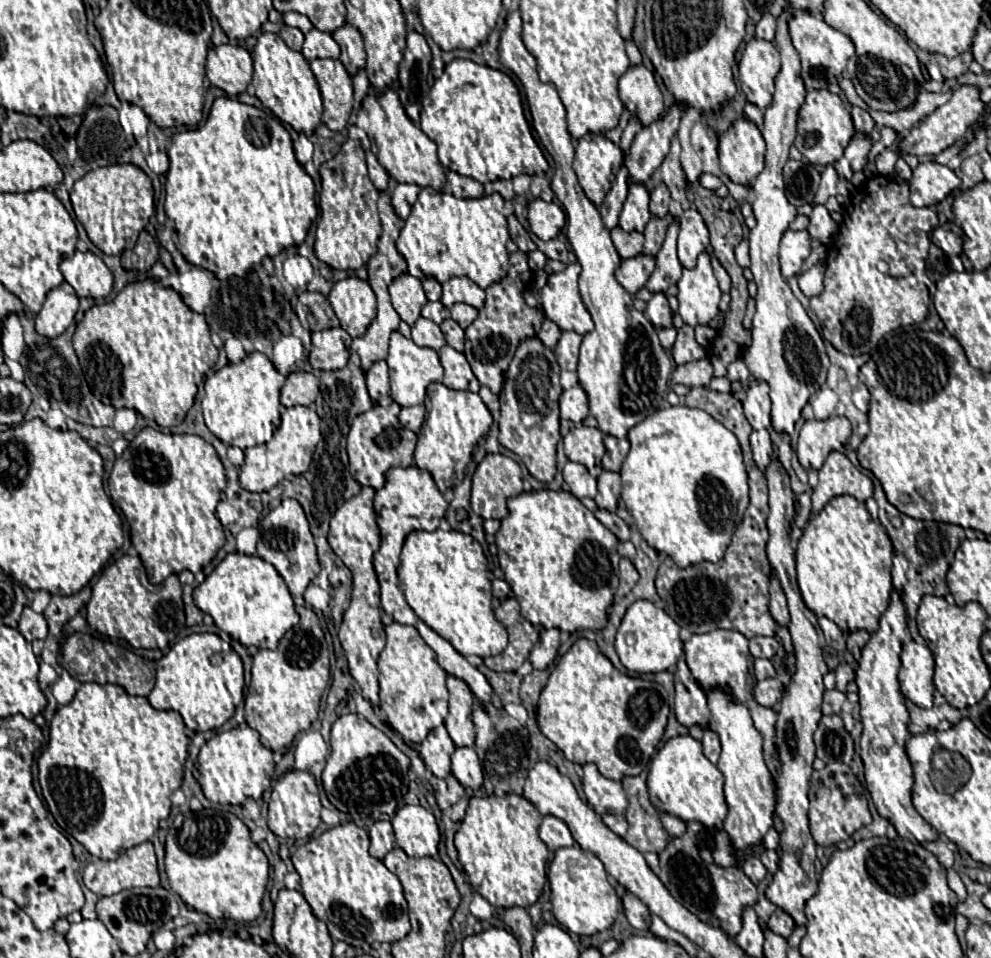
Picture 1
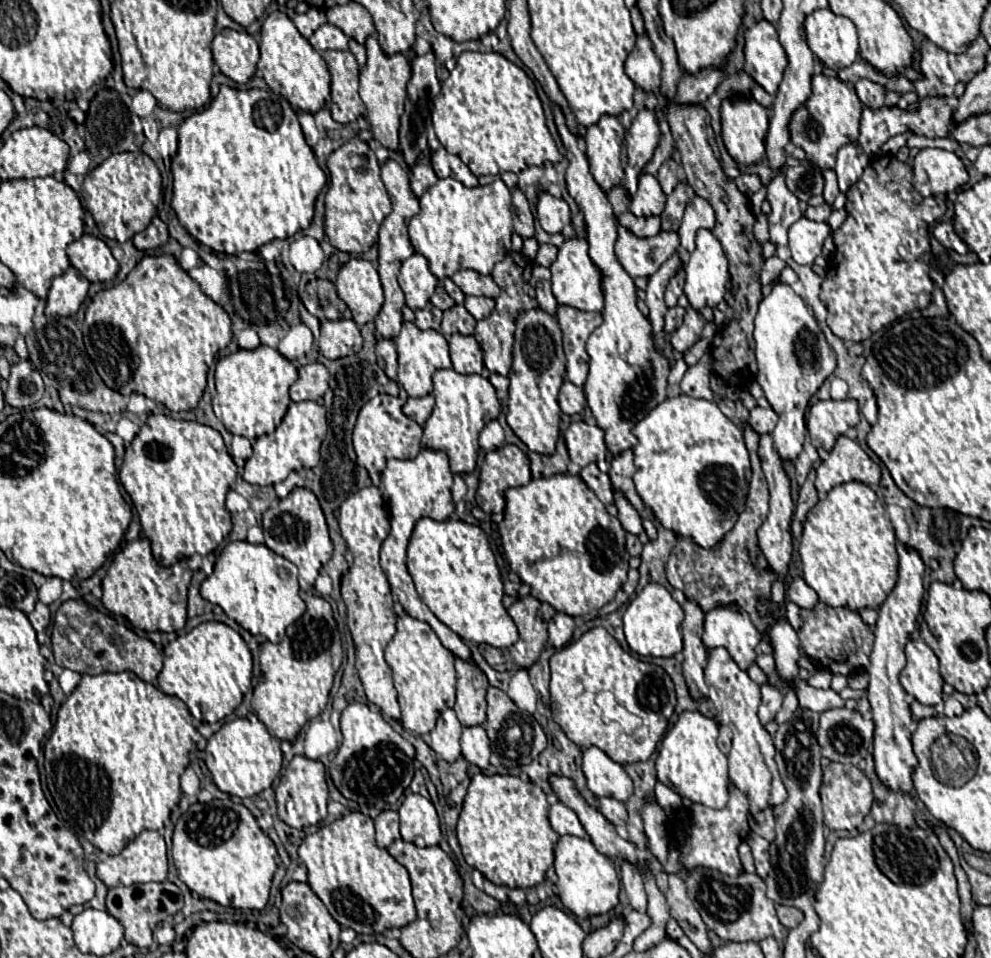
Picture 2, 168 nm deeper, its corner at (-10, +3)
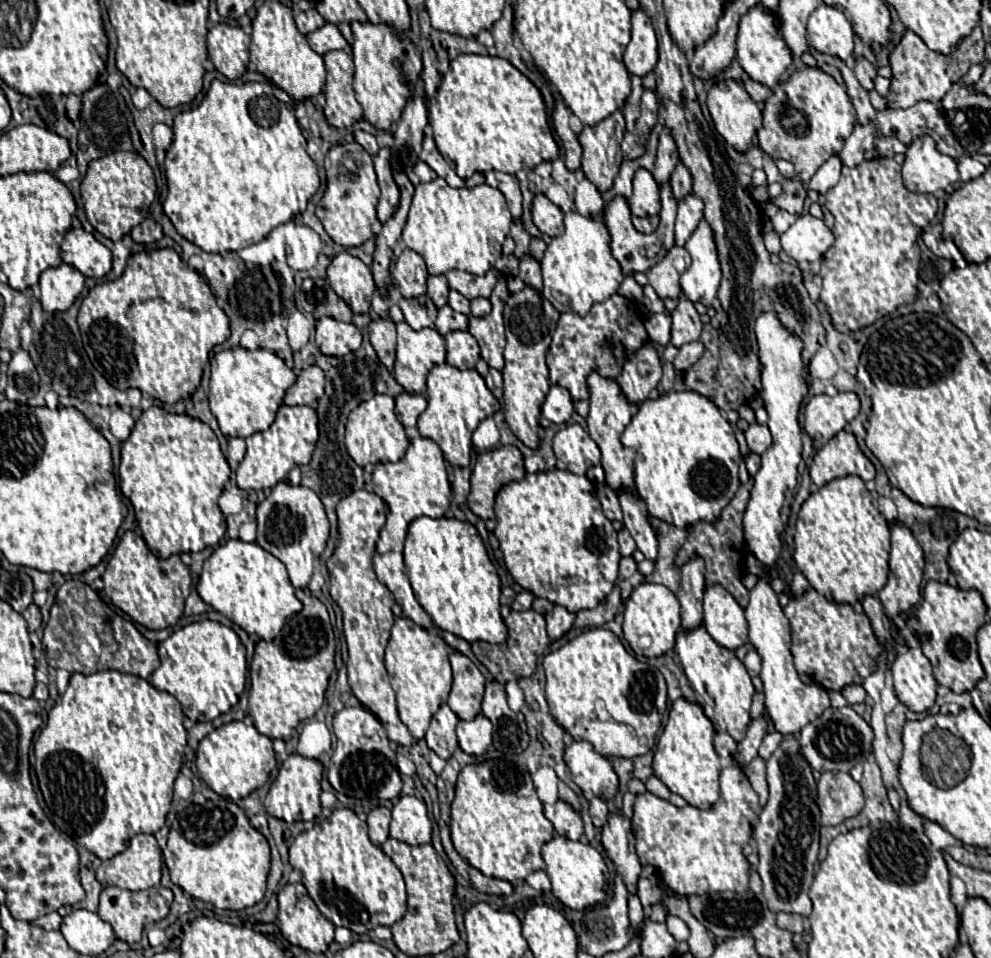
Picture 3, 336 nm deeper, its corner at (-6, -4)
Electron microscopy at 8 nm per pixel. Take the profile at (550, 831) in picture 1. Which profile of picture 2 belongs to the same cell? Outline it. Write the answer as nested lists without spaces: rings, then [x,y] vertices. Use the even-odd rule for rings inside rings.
[[[560,801],[550,807],[550,825],[558,835],[576,835],[576,837],[586,837],[586,831],[582,823],[578,821],[578,815],[562,805]]]

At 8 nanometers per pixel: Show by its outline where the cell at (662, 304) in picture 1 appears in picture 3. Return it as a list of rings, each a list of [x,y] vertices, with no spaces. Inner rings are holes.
[[[672,246],[666,256],[654,264],[646,276],[648,282],[652,284],[652,288],[656,290],[656,294],[660,298],[678,298],[680,294],[680,276],[682,276],[682,268],[678,268],[680,264],[686,264],[684,268],[688,268],[690,264],[690,254],[686,252],[684,246]]]

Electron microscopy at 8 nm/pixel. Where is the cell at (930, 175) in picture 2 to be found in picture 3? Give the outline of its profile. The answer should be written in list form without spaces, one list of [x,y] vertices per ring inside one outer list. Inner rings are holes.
[[[920,136],[912,140],[904,156],[902,178],[908,190],[934,194],[936,190],[948,190],[960,184],[956,160],[938,152],[934,138]]]

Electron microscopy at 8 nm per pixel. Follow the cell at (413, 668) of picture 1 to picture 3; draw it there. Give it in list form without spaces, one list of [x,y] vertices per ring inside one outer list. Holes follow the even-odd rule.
[[[398,616],[394,620],[392,636],[386,646],[384,666],[396,692],[400,720],[416,740],[422,740],[430,726],[430,718],[440,708],[440,704],[448,700],[450,694],[452,670],[448,662],[448,644],[438,634],[432,634],[426,628],[414,624],[410,618]]]

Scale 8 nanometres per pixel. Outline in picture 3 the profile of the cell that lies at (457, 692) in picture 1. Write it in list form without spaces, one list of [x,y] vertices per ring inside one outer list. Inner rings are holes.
[[[450,652],[450,664],[454,680],[448,696],[448,706],[456,712],[460,720],[470,720],[480,714],[484,676],[478,666],[460,652]]]

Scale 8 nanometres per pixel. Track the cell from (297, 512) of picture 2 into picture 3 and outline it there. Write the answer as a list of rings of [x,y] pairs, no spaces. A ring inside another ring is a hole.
[[[280,480],[268,500],[256,508],[258,538],[256,542],[270,554],[274,554],[288,568],[294,588],[306,588],[314,570],[314,560],[324,552],[328,540],[328,518],[318,494],[306,486],[294,486],[288,480]]]

